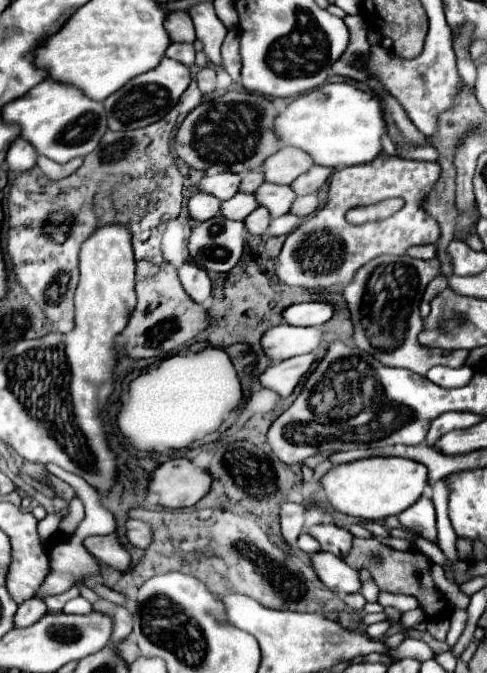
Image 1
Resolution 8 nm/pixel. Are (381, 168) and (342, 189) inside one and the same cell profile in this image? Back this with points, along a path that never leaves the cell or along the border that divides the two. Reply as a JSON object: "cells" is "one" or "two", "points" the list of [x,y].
{"cells":"one","points":[[366,186]]}

